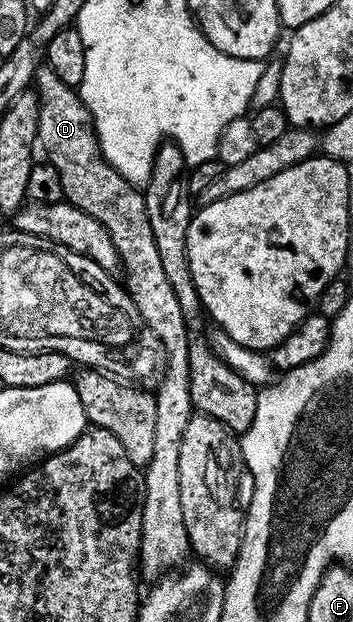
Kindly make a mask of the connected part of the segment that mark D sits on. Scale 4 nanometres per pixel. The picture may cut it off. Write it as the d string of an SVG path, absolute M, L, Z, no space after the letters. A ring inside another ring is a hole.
M48 65L37 68L35 90L39 105L39 125L37 126L39 147L46 151L48 162L53 163L58 170L62 182L64 202L83 209L83 213L91 213L99 225L107 229L111 241L115 241L115 249L121 258L120 270L125 271L123 286L129 292L135 309L143 317L143 321L159 337L165 354L165 369L160 372L159 382L155 387L155 450L151 453L151 461L143 469L145 480L145 500L143 501L143 521L141 522L141 546L139 548L139 571L157 581L180 568L185 558L190 558L191 544L187 537L187 529L183 525L183 505L179 505L179 445L183 445L183 432L187 429L187 421L195 414L191 401L191 385L189 384L189 340L191 332L185 324L183 309L179 309L179 297L175 297L175 289L171 289L171 281L167 281L167 273L163 273L163 264L159 262L159 248L155 245L155 233L151 233L151 221L147 221L144 194L133 184L128 183L105 160L105 154L97 140L93 129L93 116L85 107L80 94L74 88L68 87L52 71Z

